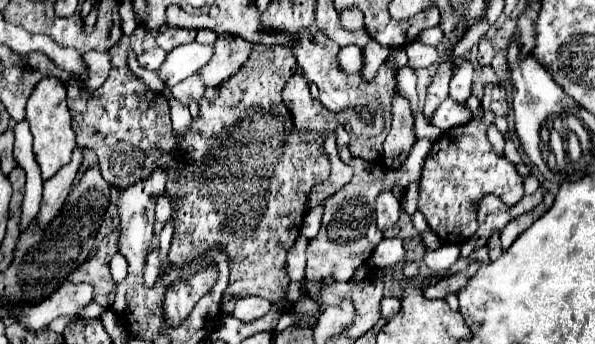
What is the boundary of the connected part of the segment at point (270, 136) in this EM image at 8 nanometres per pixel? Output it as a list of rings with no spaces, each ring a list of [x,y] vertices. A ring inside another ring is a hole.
[[[123,36],[111,50],[109,50],[109,56],[111,56],[111,72],[105,80],[105,84],[93,92],[85,92],[81,90],[81,84],[73,82],[67,86],[67,106],[69,106],[69,112],[71,112],[71,128],[75,130],[77,134],[77,144],[81,148],[91,148],[97,158],[99,158],[99,170],[101,170],[101,176],[105,178],[105,182],[109,182],[111,186],[117,186],[117,188],[125,188],[129,186],[129,176],[139,176],[139,178],[149,178],[153,168],[165,168],[167,172],[167,184],[165,184],[165,192],[173,198],[177,196],[179,200],[179,208],[175,212],[175,234],[173,234],[173,242],[171,242],[171,248],[169,248],[169,262],[171,266],[185,266],[189,264],[191,258],[199,256],[201,252],[213,248],[215,244],[221,244],[225,250],[227,250],[227,256],[229,256],[229,268],[231,268],[231,274],[233,274],[233,280],[239,282],[239,292],[233,290],[235,296],[261,296],[269,302],[281,302],[285,298],[285,290],[287,290],[287,284],[289,284],[289,276],[285,272],[285,256],[287,256],[287,250],[293,246],[297,234],[299,234],[299,226],[303,224],[303,216],[305,216],[305,202],[307,202],[307,194],[309,190],[323,182],[327,176],[329,176],[329,160],[327,160],[327,154],[325,150],[321,148],[323,146],[323,138],[317,134],[317,132],[299,132],[293,124],[293,118],[291,118],[291,112],[285,108],[283,100],[281,100],[281,88],[285,86],[285,80],[297,70],[297,60],[293,56],[293,52],[289,52],[289,48],[279,48],[279,46],[263,46],[263,44],[255,44],[249,60],[245,62],[245,66],[239,68],[239,72],[235,76],[231,76],[227,82],[223,82],[219,86],[219,96],[217,100],[209,102],[209,100],[201,100],[199,102],[199,118],[193,120],[191,128],[183,134],[183,136],[177,136],[173,134],[173,128],[171,128],[171,118],[169,118],[169,102],[167,98],[163,96],[163,92],[153,92],[149,90],[143,80],[139,76],[135,76],[129,66],[127,66],[127,50],[129,50],[129,36]]]

